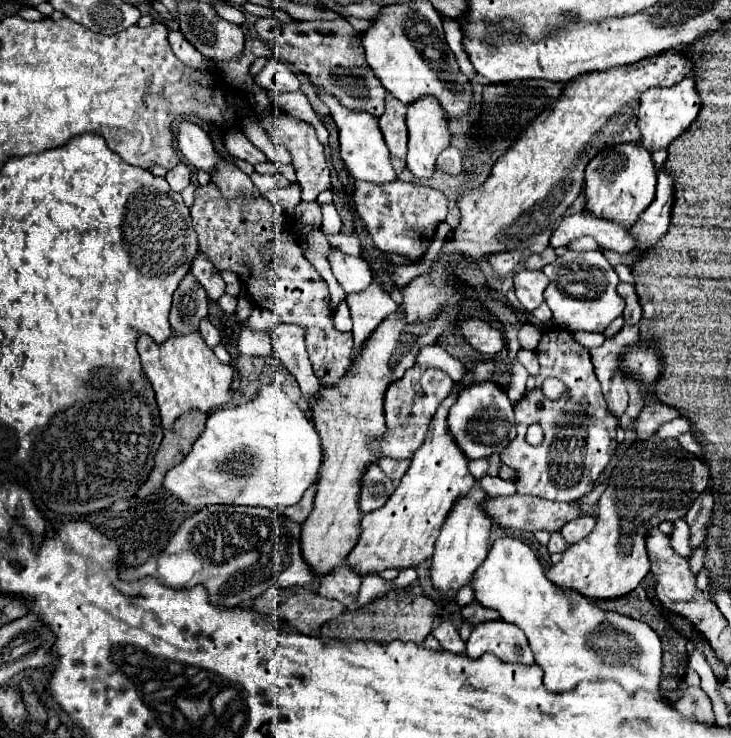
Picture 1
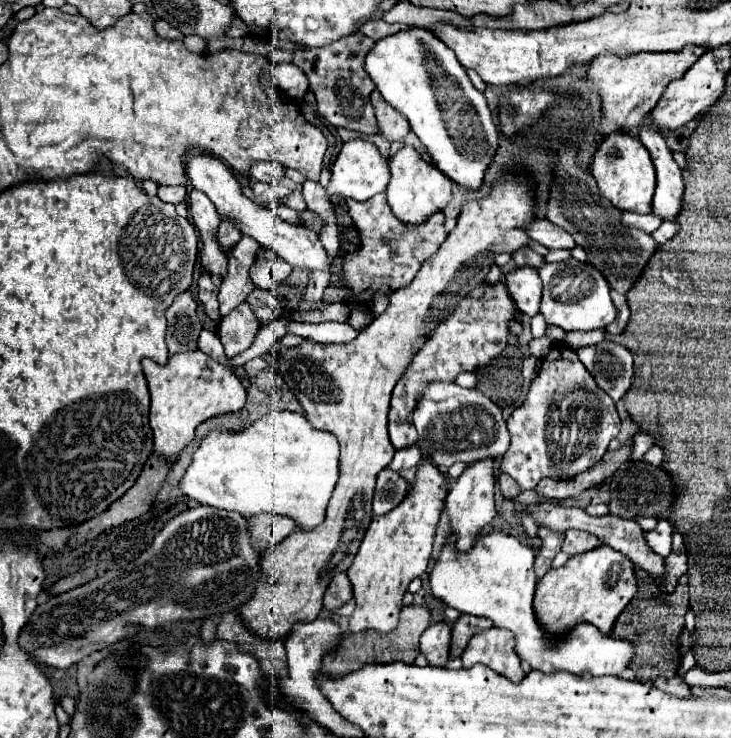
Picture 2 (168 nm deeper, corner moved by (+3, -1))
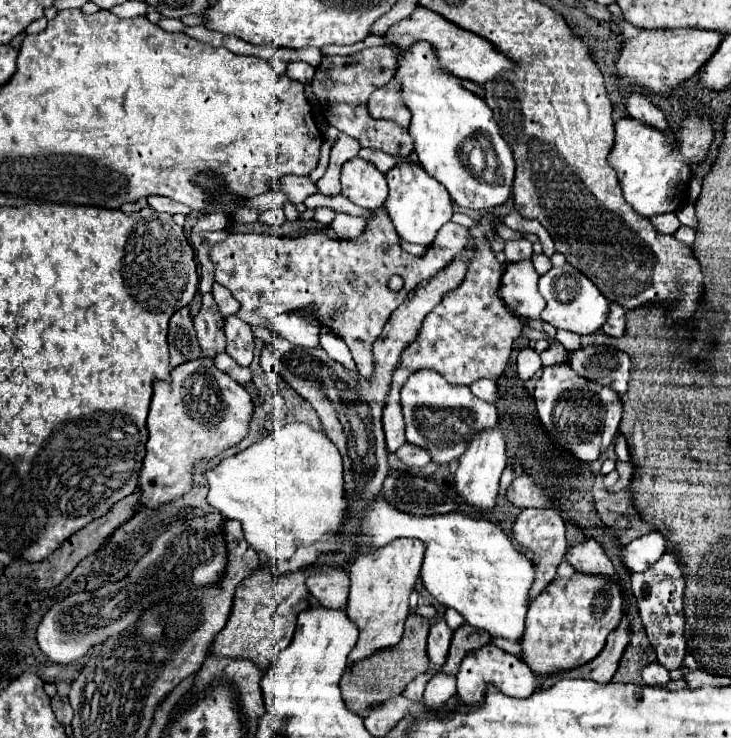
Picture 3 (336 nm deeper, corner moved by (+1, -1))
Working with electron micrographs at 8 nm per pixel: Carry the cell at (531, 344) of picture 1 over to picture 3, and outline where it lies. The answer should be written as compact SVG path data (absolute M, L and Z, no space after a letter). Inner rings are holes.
M556 343L556 345L550 345L544 353L540 353L540 357L542 357L544 367L546 365L558 365L558 363L566 363L568 351L560 343Z

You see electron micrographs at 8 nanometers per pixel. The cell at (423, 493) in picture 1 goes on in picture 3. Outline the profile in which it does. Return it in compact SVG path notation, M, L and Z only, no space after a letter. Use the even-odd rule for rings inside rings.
M396 539L386 547L380 547L368 555L358 555L350 565L350 599L346 613L356 623L360 637L356 647L348 657L348 665L370 657L372 653L394 647L402 639L404 621L408 617L408 597L420 577L420 567L424 559L424 545L416 539Z

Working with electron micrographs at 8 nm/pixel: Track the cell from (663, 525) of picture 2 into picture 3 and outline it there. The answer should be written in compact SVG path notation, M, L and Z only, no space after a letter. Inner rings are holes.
M650 531L648 535L624 545L620 551L620 559L628 569L628 573L642 573L650 565L654 565L656 559L664 555L664 551L666 551L666 539L662 537L662 533Z

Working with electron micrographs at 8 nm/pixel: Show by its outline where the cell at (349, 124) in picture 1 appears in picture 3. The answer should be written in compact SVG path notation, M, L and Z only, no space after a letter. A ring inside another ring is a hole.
M354 157L342 167L342 193L360 207L378 209L388 197L386 177L372 163Z

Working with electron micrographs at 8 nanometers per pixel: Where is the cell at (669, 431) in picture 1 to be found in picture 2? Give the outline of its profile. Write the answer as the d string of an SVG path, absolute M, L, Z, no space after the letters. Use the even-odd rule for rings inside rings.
M636 433L636 437L634 437L634 453L632 453L632 459L642 459L644 457L644 453L652 447L652 445L656 445L656 441L654 441L654 437L650 435L650 433Z

